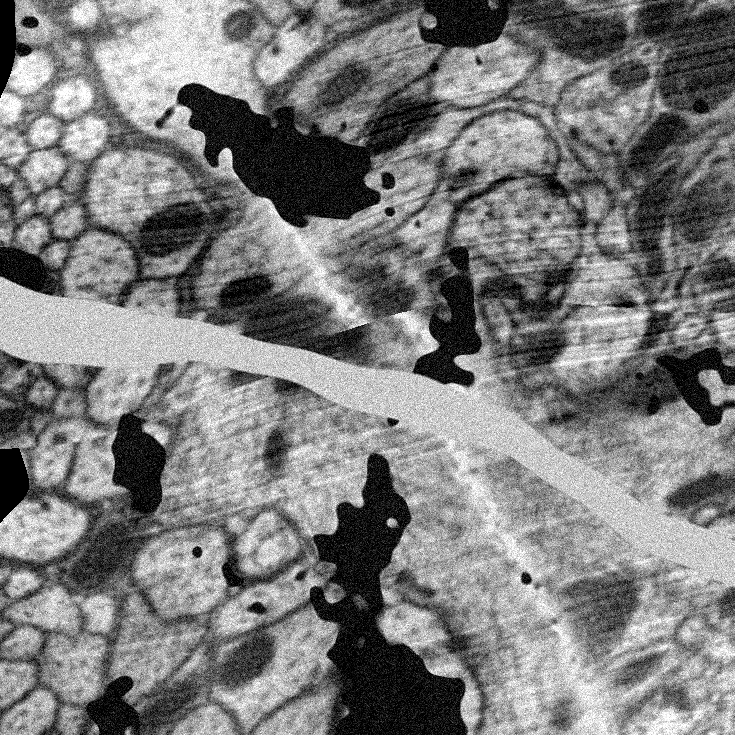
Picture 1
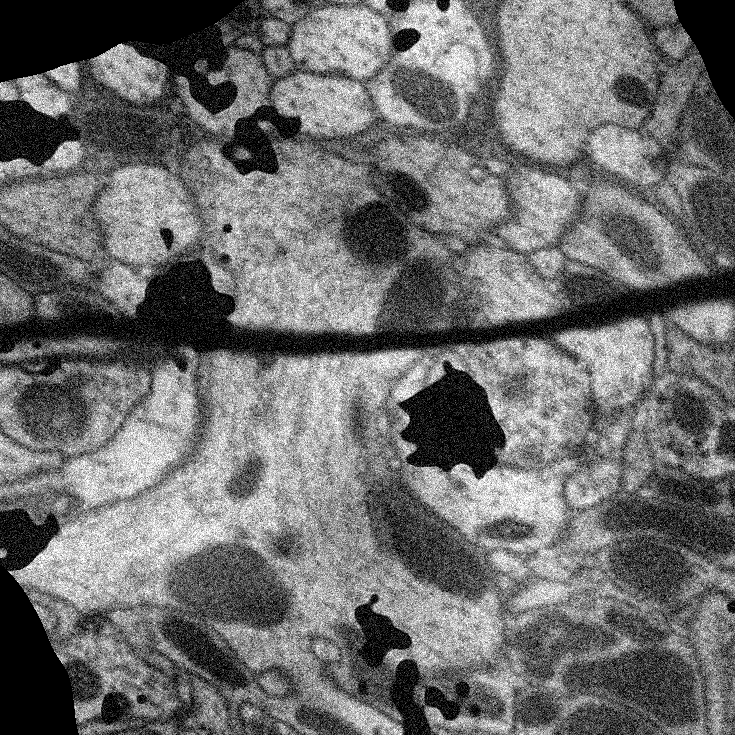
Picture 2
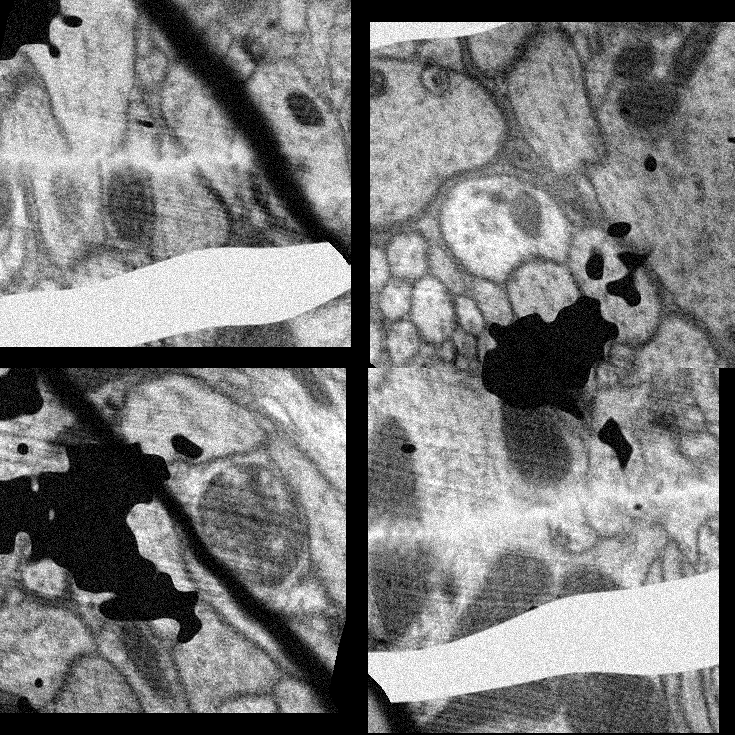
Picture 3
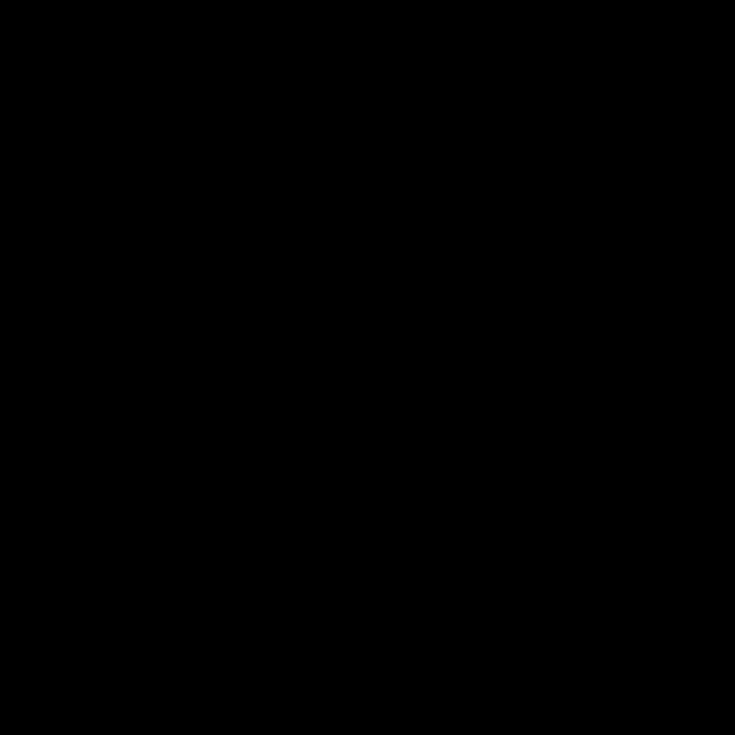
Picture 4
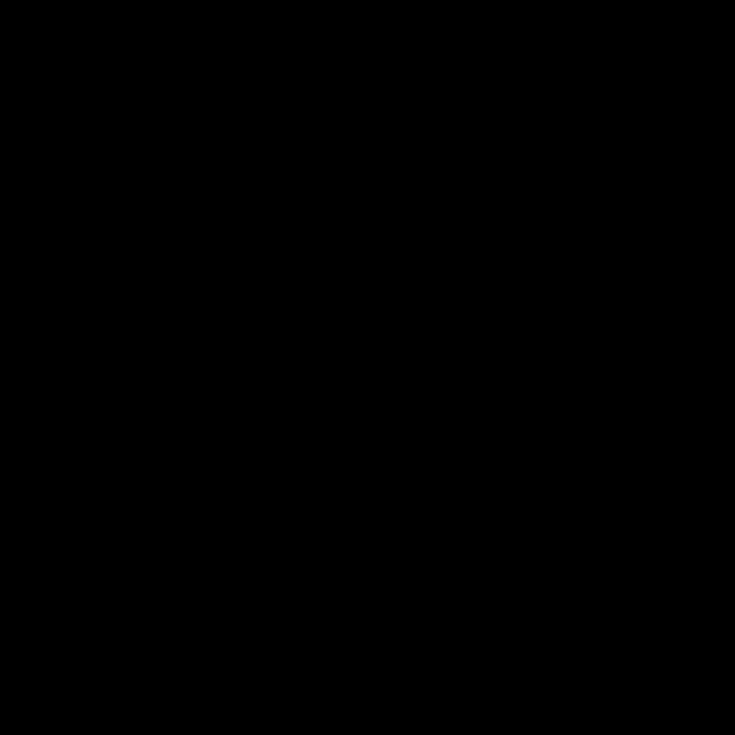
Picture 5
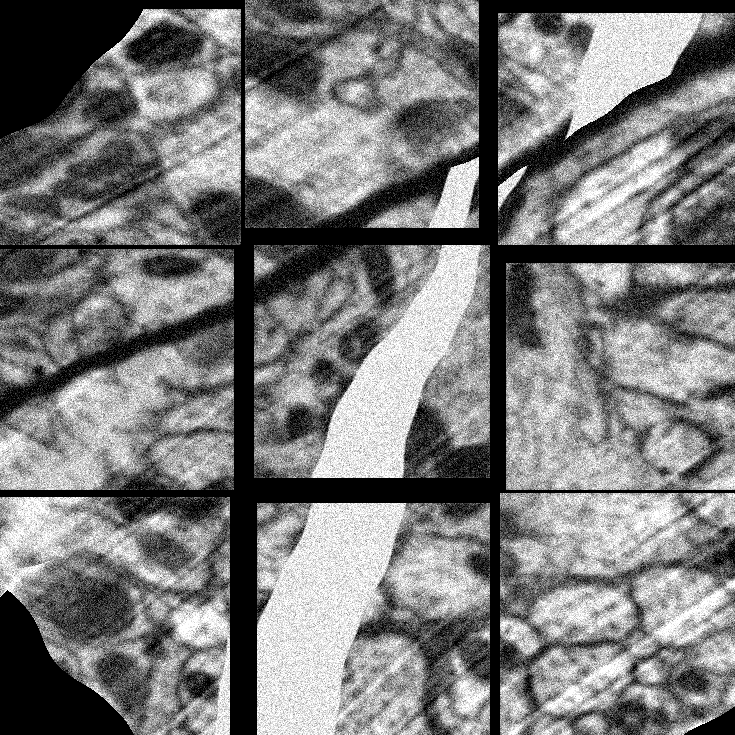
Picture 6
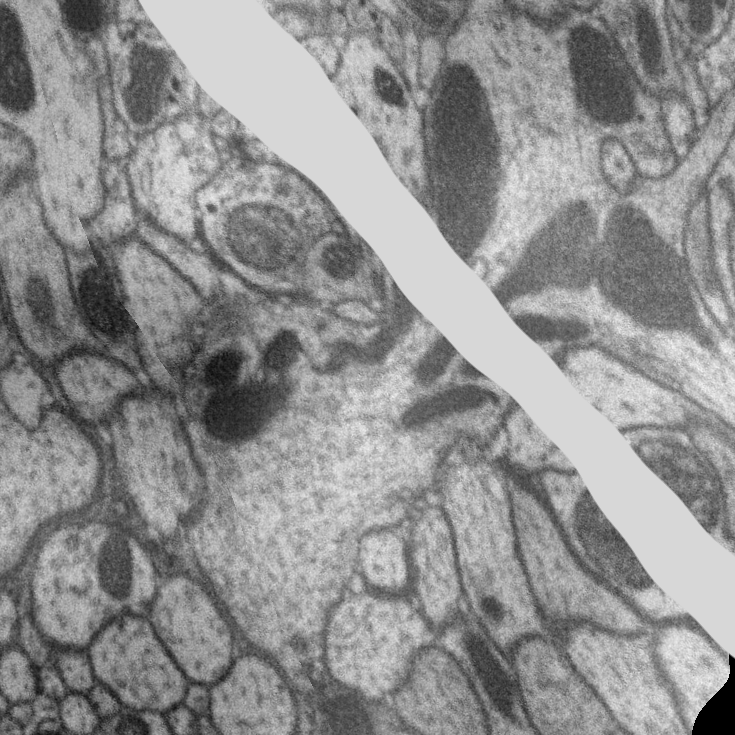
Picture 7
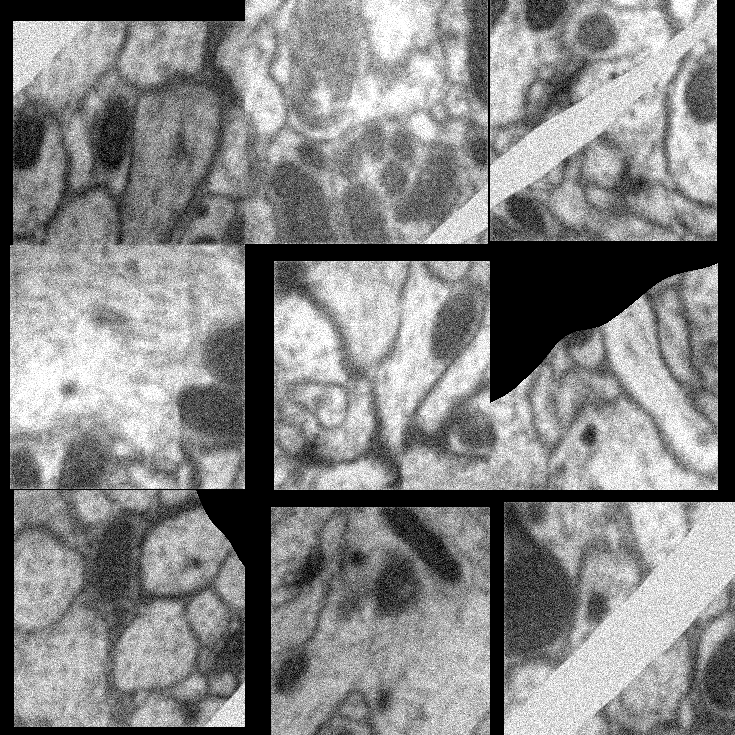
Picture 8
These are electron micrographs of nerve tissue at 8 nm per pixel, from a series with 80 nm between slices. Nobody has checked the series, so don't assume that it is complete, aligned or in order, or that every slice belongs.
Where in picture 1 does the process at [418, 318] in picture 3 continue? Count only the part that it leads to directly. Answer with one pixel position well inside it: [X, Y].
[44, 168]

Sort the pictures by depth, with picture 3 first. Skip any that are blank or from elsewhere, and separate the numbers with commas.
3, 7, 6, 2, 1, 8

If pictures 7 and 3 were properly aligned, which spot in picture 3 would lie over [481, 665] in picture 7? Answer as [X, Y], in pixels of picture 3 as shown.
[150, 674]

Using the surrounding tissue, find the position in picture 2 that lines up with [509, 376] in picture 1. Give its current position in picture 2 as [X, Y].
[375, 414]

